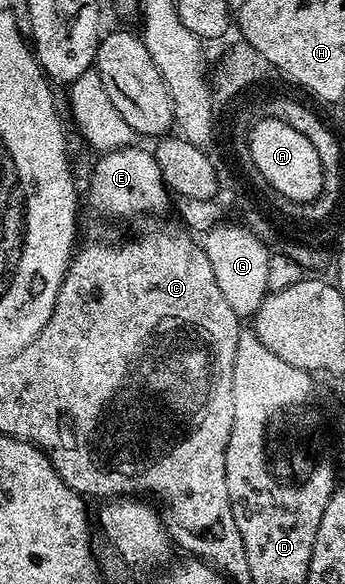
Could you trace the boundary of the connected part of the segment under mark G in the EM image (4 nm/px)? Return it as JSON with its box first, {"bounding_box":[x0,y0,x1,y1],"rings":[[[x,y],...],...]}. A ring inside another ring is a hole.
{"bounding_box":[204,222,272,318],"rings":[[[219,222],[210,232],[205,233],[204,247],[208,262],[212,262],[212,274],[216,274],[216,282],[228,306],[232,306],[239,318],[250,318],[270,292],[268,266],[272,252],[265,248],[262,238],[247,231],[241,223],[226,223]]]}

